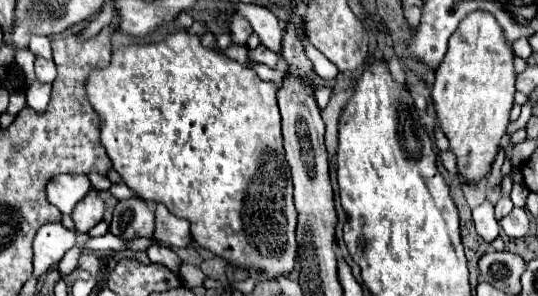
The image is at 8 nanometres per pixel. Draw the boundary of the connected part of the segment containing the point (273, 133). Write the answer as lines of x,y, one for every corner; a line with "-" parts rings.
176,31
168,35
164,41
156,45
146,47
122,47
114,51
112,61
106,69
92,71
88,83
86,83
90,105
100,113
102,119
102,145
114,163
114,169
120,173
124,183
144,201
164,203
172,215
188,219
190,221
190,233
192,239
212,251
214,255
226,259
236,269
248,269
248,271
260,271
266,279
278,279
282,275
292,273
294,261
296,261
296,223
298,213
292,201
292,179
290,179
290,167
284,159
284,147
282,147
282,131
280,131
280,113
278,113
278,85
270,81
262,81
250,67
242,67
240,63
228,59
226,55
206,49
200,43
198,35
188,35
186,31

